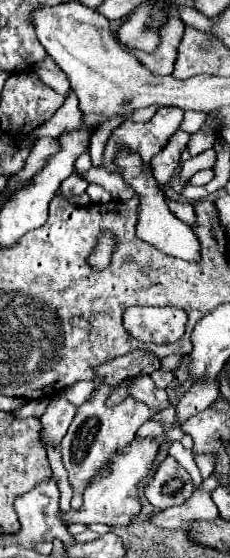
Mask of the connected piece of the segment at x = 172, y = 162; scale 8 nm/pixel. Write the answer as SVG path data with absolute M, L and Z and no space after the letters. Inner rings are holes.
M176 131L172 135L172 139L168 141L168 145L154 157L152 161L152 169L154 169L154 179L160 185L170 183L170 179L176 175L178 167L180 167L180 155L186 149L190 141L190 135L184 131Z

